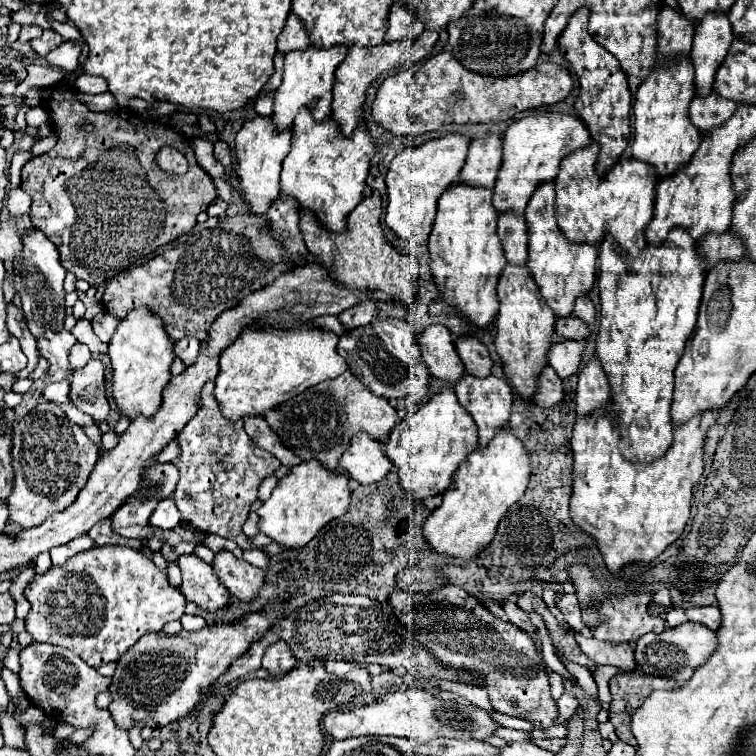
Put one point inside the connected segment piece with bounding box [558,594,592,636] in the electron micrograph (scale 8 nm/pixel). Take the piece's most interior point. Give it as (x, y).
(569, 606)

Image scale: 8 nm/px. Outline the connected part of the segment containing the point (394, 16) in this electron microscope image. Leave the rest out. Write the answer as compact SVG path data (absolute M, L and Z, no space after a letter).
M390 6L390 14L388 14L388 28L386 28L386 36L384 42L400 42L400 40L418 40L420 34L424 30L424 24L420 24L412 12L404 6Z

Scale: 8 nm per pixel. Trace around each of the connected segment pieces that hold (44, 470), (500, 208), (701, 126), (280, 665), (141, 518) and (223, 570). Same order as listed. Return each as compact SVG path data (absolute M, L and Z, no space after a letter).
M40 402L16 424L16 440L12 448L16 466L16 488L8 498L8 520L4 534L16 536L24 528L42 524L52 512L68 508L82 490L88 474L96 464L96 444L78 424L72 424L60 406Z
M538 112L516 120L508 126L502 140L502 166L492 190L492 206L498 214L514 212L524 214L524 208L542 182L552 182L558 174L558 166L564 156L586 148L590 144L588 128L570 114L546 114Z
M708 94L706 98L696 96L690 104L690 120L700 130L700 134L708 134L716 126L722 126L730 116L732 110L736 110L736 104L732 100L720 98L718 94Z
M276 642L276 646L270 646L268 652L264 652L262 668L266 668L274 678L282 678L294 666L296 666L296 658L290 652L290 648L284 646L284 642Z
M150 494L144 502L136 500L136 498L128 498L128 504L124 504L120 510L116 510L116 514L112 516L112 530L120 528L120 526L146 526L150 512L154 510L154 506L158 504L158 500Z
M218 552L212 568L228 592L242 602L252 602L258 596L266 576L264 570L234 558L230 552Z

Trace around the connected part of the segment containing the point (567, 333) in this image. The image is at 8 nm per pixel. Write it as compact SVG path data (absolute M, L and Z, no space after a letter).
M560 318L556 320L556 334L566 340L586 340L590 336L590 328L580 318Z

